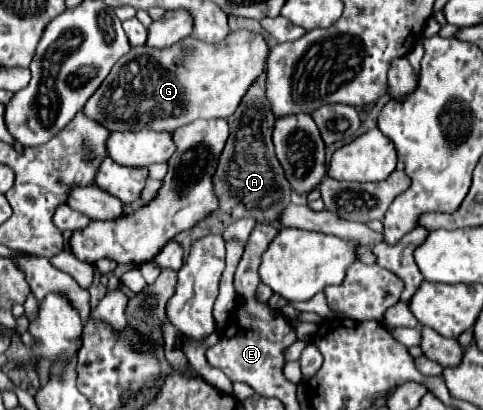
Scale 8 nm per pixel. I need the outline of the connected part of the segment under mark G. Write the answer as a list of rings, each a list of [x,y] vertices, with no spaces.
[[[236,30],[228,34],[228,38],[220,44],[206,44],[194,40],[192,36],[174,44],[166,50],[156,50],[148,46],[132,48],[118,64],[110,70],[102,86],[90,96],[84,106],[86,118],[106,126],[110,132],[114,130],[166,130],[174,132],[180,126],[186,126],[198,118],[228,118],[238,108],[242,96],[250,88],[250,84],[262,74],[264,62],[268,58],[268,44],[262,36],[250,30]]]

